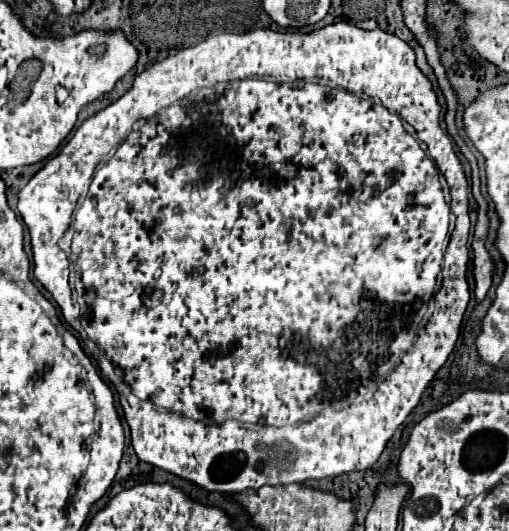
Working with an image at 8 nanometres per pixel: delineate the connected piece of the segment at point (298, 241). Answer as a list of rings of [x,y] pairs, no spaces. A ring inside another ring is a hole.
[[[339,21],[339,23],[333,23],[333,25],[327,25],[327,27],[323,27],[323,29],[317,29],[317,31],[311,31],[311,33],[275,33],[275,31],[271,31],[271,29],[257,29],[257,31],[249,31],[249,33],[243,33],[243,35],[233,35],[233,33],[221,33],[221,35],[213,35],[213,37],[209,37],[209,39],[207,39],[207,41],[203,41],[203,43],[199,43],[199,45],[195,45],[195,47],[189,47],[189,49],[183,49],[183,51],[179,51],[179,53],[177,53],[177,55],[171,55],[171,57],[167,57],[167,59],[163,59],[163,61],[159,61],[159,63],[155,63],[155,65],[151,65],[151,67],[149,67],[149,69],[145,69],[145,71],[143,71],[143,73],[139,73],[139,75],[137,75],[137,77],[135,77],[135,81],[133,81],[133,87],[131,87],[131,89],[129,89],[129,91],[127,91],[127,93],[125,93],[125,95],[123,95],[123,97],[119,97],[119,99],[117,99],[117,101],[115,101],[115,103],[111,103],[111,105],[109,105],[109,107],[105,107],[105,109],[103,109],[103,111],[99,111],[99,113],[97,113],[97,115],[93,115],[93,117],[89,117],[89,119],[87,119],[87,121],[83,121],[83,125],[81,125],[81,127],[79,127],[79,129],[77,129],[77,131],[75,131],[75,135],[73,135],[73,137],[71,137],[71,141],[69,141],[69,143],[67,143],[67,145],[65,145],[65,147],[63,147],[63,149],[61,149],[61,151],[59,151],[59,153],[57,153],[57,155],[55,155],[55,157],[53,157],[53,159],[49,159],[49,161],[47,161],[47,163],[45,163],[45,165],[43,165],[43,167],[41,167],[41,169],[39,169],[39,171],[37,171],[37,173],[35,173],[35,175],[33,175],[33,177],[31,177],[31,181],[29,181],[29,183],[27,183],[27,185],[25,185],[25,187],[23,187],[23,189],[21,189],[21,191],[19,191],[19,203],[17,203],[17,211],[19,211],[19,215],[21,215],[21,219],[23,219],[23,223],[25,223],[25,225],[27,225],[27,229],[29,229],[29,233],[31,233],[31,245],[33,245],[33,261],[35,261],[35,271],[33,271],[33,273],[35,273],[35,279],[37,279],[37,281],[39,281],[39,283],[41,283],[41,285],[43,285],[43,287],[45,287],[45,289],[47,289],[47,291],[49,291],[49,293],[51,293],[51,295],[53,295],[53,299],[55,299],[55,301],[57,301],[57,305],[59,305],[59,307],[61,307],[61,313],[63,313],[63,317],[65,317],[65,321],[67,321],[67,323],[69,323],[69,325],[71,325],[71,327],[73,327],[73,329],[75,329],[75,331],[79,331],[79,335],[81,335],[81,337],[83,337],[83,339],[85,339],[85,331],[87,331],[87,335],[89,335],[89,339],[93,339],[93,341],[95,341],[95,343],[97,343],[97,347],[101,347],[101,349],[103,349],[103,353],[105,353],[105,357],[107,357],[107,359],[109,359],[109,361],[103,361],[103,365],[105,365],[105,367],[107,367],[107,365],[109,365],[109,367],[111,367],[111,369],[107,369],[107,373],[105,373],[105,375],[107,375],[107,377],[109,377],[109,381],[111,381],[111,383],[113,383],[113,385],[115,385],[115,389],[117,389],[117,393],[119,393],[119,397],[121,397],[121,407],[123,407],[123,411],[125,411],[125,417],[127,417],[127,425],[129,425],[129,429],[131,429],[131,443],[133,443],[133,449],[135,449],[135,453],[137,453],[137,457],[139,457],[139,459],[141,459],[141,461],[145,461],[145,463],[151,463],[151,465],[155,465],[155,467],[159,467],[159,469],[165,469],[165,471],[169,471],[169,473],[173,473],[173,475],[177,475],[177,477],[181,477],[181,479],[187,479],[187,481],[191,481],[191,483],[195,483],[195,485],[197,485],[197,487],[203,487],[203,489],[207,489],[207,491],[219,491],[219,493],[241,493],[241,491],[245,491],[245,489],[259,489],[259,487],[263,487],[263,485],[289,485],[289,483],[301,483],[301,481],[309,481],[309,479],[323,479],[323,477],[337,477],[337,475],[341,475],[341,473],[349,473],[349,471],[359,471],[359,469],[367,469],[367,467],[371,467],[371,465],[373,465],[373,463],[375,463],[375,461],[377,461],[377,459],[379,459],[379,455],[381,455],[381,453],[383,453],[383,449],[385,449],[385,445],[387,445],[387,441],[389,441],[389,439],[391,439],[391,437],[393,437],[393,433],[395,433],[395,431],[397,431],[397,427],[399,427],[399,425],[401,425],[401,423],[403,423],[403,421],[405,421],[405,419],[407,419],[407,415],[409,415],[409,413],[411,413],[411,411],[413,411],[413,407],[415,407],[415,405],[417,405],[417,403],[419,403],[419,399],[421,399],[421,393],[423,393],[423,391],[425,391],[425,387],[427,387],[427,385],[429,385],[429,383],[431,383],[431,379],[433,379],[433,377],[435,377],[435,373],[437,373],[437,369],[439,369],[439,367],[441,367],[441,365],[443,365],[443,363],[445,363],[445,361],[447,361],[447,357],[449,357],[449,353],[451,353],[451,351],[453,351],[453,347],[455,347],[455,343],[457,343],[457,337],[459,337],[459,327],[461,327],[461,321],[463,321],[463,313],[465,313],[465,309],[467,309],[467,303],[469,303],[469,285],[467,285],[467,277],[465,277],[465,271],[467,271],[467,261],[469,261],[469,253],[467,253],[467,239],[469,239],[469,229],[471,229],[471,221],[469,221],[469,207],[467,207],[467,195],[469,195],[469,185],[467,185],[467,179],[465,179],[465,173],[463,173],[463,167],[461,167],[461,161],[459,161],[459,157],[457,157],[457,155],[455,155],[455,151],[453,151],[453,139],[451,139],[451,137],[449,137],[449,135],[447,135],[447,133],[445,133],[445,131],[443,131],[443,129],[441,129],[441,125],[439,125],[439,103],[437,103],[437,97],[435,97],[435,93],[433,93],[433,89],[431,89],[431,83],[429,83],[429,81],[427,81],[427,77],[425,77],[425,75],[423,75],[423,73],[421,73],[421,71],[419,71],[419,67],[417,67],[417,65],[415,65],[415,53],[413,53],[413,49],[411,49],[411,47],[409,47],[409,45],[407,45],[407,43],[405,43],[405,41],[401,41],[401,39],[399,39],[399,37],[395,37],[395,35],[389,35],[389,33],[385,33],[385,31],[381,31],[381,29],[375,29],[375,31],[365,31],[365,29],[359,29],[359,27],[355,27],[355,25],[349,25],[349,23],[345,23],[345,21]],[[405,123],[409,123],[409,125],[413,125],[413,129],[415,129],[415,131],[417,131],[417,137],[419,137],[419,139],[421,139],[421,141],[423,141],[423,143],[425,143],[425,145],[427,145],[427,151],[429,151],[429,155],[431,155],[431,157],[435,157],[435,161],[437,161],[437,165],[439,165],[439,169],[441,169],[441,173],[443,173],[443,177],[445,177],[445,180],[446,180],[446,181],[447,181],[447,185],[448,185],[448,186],[449,186],[449,189],[450,189],[450,194],[451,194],[451,197],[453,197],[453,201],[451,201],[451,207],[453,207],[453,213],[455,213],[455,215],[457,215],[457,223],[455,223],[455,229],[453,229],[453,233],[451,233],[451,245],[449,245],[449,247],[447,247],[447,231],[449,231],[449,205],[447,205],[447,203],[445,203],[445,199],[443,199],[443,191],[441,191],[441,183],[439,183],[439,171],[437,171],[437,167],[435,167],[435,165],[433,165],[433,161],[431,161],[431,159],[429,159],[429,157],[427,157],[427,153],[425,153],[425,151],[423,151],[423,149],[421,149],[421,145],[419,145],[419,141],[417,141],[417,139],[415,139],[415,137],[413,137],[413,135],[411,135],[411,133],[409,133],[409,131],[407,131],[407,125],[405,125]],[[439,273],[442,273],[442,283],[441,283],[441,287],[440,287],[440,289],[439,289],[439,290],[438,290],[438,292],[437,292],[437,293],[436,293],[436,294],[435,294],[435,291],[437,291],[437,279],[439,279]],[[431,299],[433,299],[433,300],[434,300],[434,302],[435,302],[435,310],[434,310],[434,311],[433,311],[433,315],[431,315],[431,319],[429,319],[429,323],[427,323],[427,325],[425,325],[425,327],[423,327],[423,329],[421,329],[421,323],[423,323],[423,319],[425,319],[425,313],[427,313],[427,307],[429,307],[429,301],[431,301]]]

